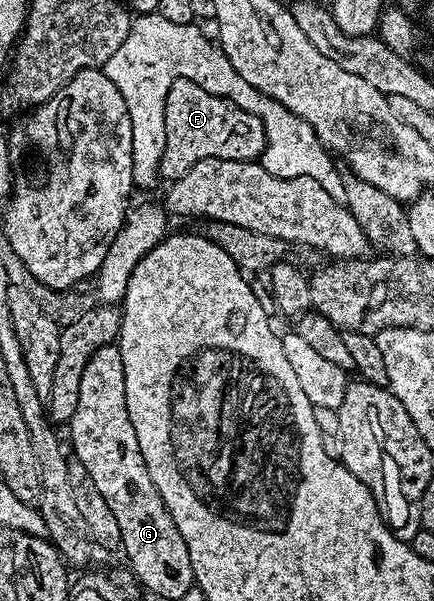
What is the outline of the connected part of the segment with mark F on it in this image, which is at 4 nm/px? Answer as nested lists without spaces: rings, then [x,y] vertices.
[[[187,78],[176,79],[168,88],[162,158],[158,161],[163,179],[182,178],[188,168],[209,158],[253,162],[261,159],[265,147],[266,128],[260,116],[240,108],[229,98],[209,94]]]

